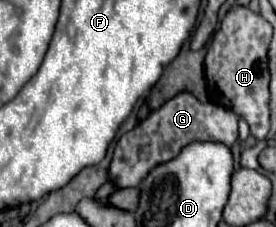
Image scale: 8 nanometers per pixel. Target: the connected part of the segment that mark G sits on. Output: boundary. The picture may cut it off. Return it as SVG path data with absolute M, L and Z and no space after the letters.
M179 93L119 139L109 171L119 187L137 187L141 179L147 177L147 171L151 171L151 167L167 163L167 159L175 159L175 155L179 155L187 143L213 141L231 147L237 137L237 115L231 109L225 109L221 105L205 105L191 93Z

